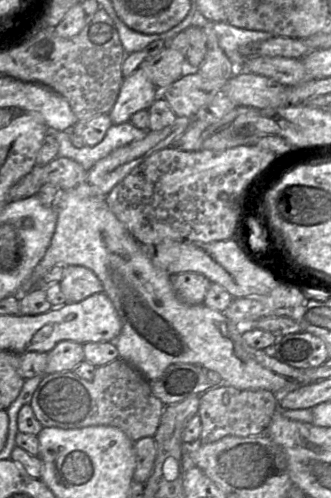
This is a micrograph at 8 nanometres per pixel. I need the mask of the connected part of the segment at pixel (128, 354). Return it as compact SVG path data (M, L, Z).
M85 181L71 190L60 192L57 199L57 222L50 245L17 295L24 295L42 285L43 276L55 265L84 266L95 273L121 321L120 334L113 341L119 358L132 365L149 381L159 379L171 364L189 363L216 371L224 384L237 389L263 389L275 394L284 394L311 383L311 380L307 379L305 369L279 361L269 350L249 346L242 338L243 329L223 312L207 307L204 303L190 305L180 300L174 291L172 276L152 261L145 248L110 210L106 196Z

